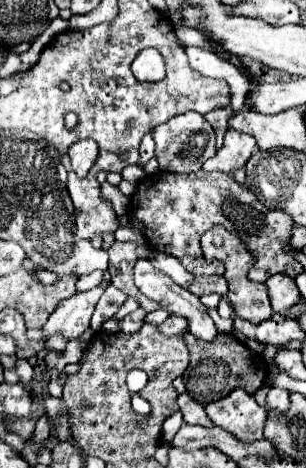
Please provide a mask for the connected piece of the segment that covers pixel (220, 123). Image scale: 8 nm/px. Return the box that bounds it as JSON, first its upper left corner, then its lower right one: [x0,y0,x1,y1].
[206,105,234,149]

